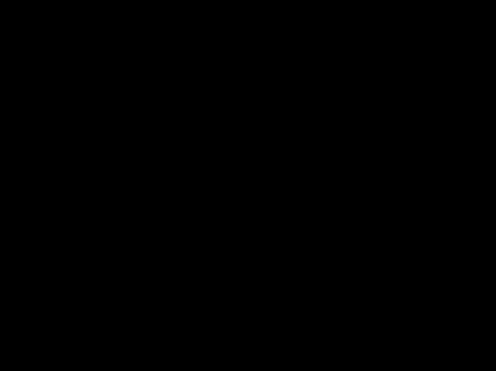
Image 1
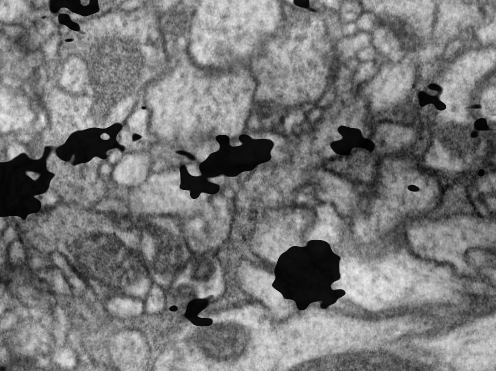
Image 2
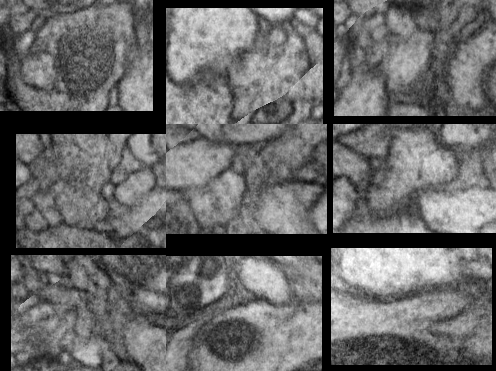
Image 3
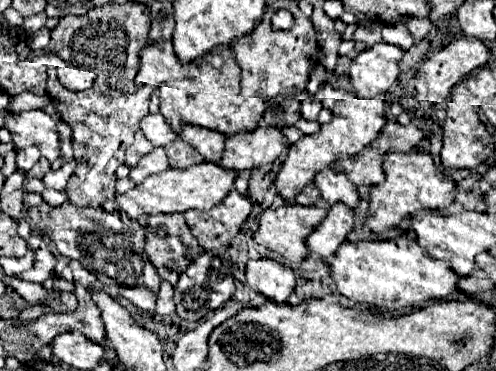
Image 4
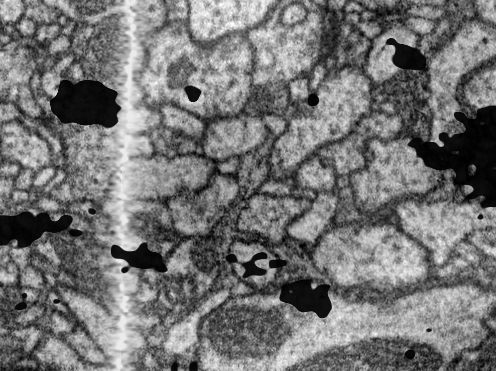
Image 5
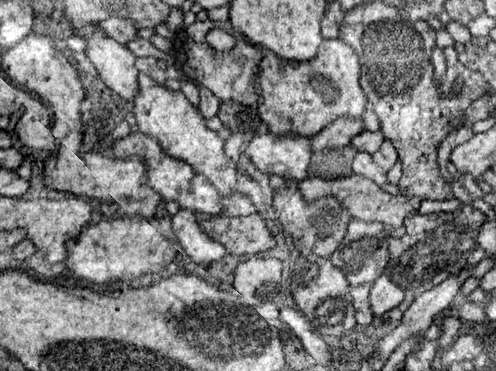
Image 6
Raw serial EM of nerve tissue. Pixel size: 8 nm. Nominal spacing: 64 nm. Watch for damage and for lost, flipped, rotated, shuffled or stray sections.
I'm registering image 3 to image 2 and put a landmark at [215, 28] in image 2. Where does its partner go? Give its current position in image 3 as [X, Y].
[193, 45]

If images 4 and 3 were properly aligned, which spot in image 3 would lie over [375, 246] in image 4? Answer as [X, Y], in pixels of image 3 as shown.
[377, 220]

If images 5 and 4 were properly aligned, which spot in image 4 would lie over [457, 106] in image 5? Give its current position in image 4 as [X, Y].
[471, 117]

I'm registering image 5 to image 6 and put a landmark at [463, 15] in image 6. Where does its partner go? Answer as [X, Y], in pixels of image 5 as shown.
[44, 14]

